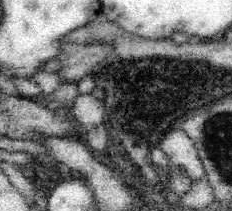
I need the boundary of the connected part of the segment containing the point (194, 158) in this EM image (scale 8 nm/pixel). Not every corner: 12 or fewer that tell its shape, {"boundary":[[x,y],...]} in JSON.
{"boundary":[[178,125],[159,146],[193,182],[204,177],[197,148]]}

